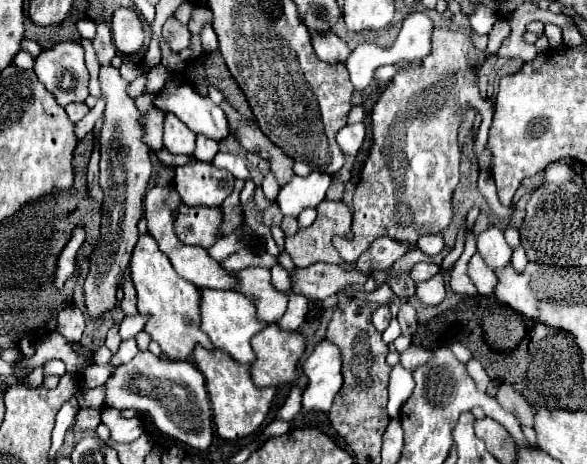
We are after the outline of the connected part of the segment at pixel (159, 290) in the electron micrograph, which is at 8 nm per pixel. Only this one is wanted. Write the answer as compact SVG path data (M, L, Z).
M140 235L132 251L130 271L138 291L138 311L150 315L144 331L148 331L152 341L160 345L164 355L170 359L190 359L196 345L202 345L210 351L214 349L212 341L208 341L208 335L200 329L200 289L174 271L168 257L160 253L150 235Z

